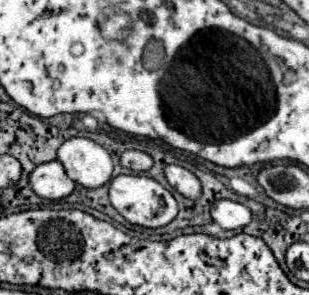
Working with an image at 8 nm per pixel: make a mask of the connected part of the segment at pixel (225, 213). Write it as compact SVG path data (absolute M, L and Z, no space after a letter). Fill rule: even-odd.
M217 200L211 206L211 218L223 230L239 230L251 222L251 210L245 204L233 200Z

